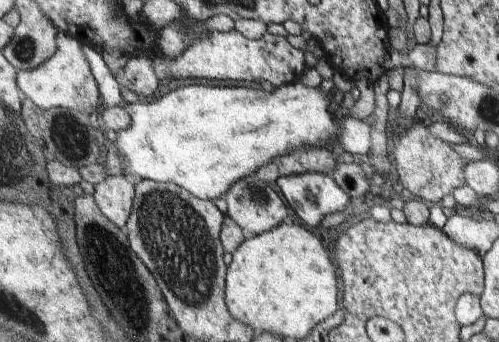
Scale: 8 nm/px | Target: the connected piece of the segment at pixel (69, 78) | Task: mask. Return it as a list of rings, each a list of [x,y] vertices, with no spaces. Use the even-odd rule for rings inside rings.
[[[58,32],[58,50],[45,64],[30,71],[18,71],[17,84],[23,97],[30,98],[43,110],[65,108],[82,113],[92,113],[99,106],[99,86],[89,68],[81,47],[85,46],[75,36]]]

